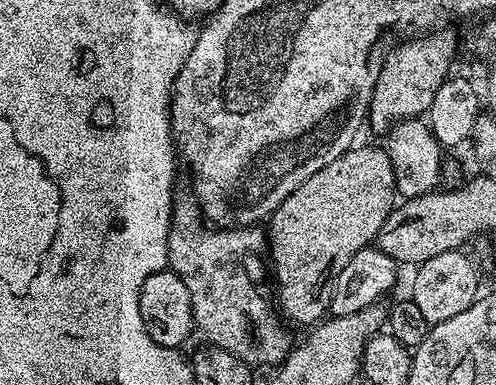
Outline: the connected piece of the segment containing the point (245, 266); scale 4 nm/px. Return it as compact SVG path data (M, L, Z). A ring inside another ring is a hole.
M178 197L172 203L169 224L168 269L174 270L179 280L187 284L194 327L199 334L201 330L208 345L239 356L251 368L265 365L273 368L285 361L295 339L289 335L290 327L283 321L270 291L269 294L265 291L267 234L264 229L214 228L203 221L196 198Z

